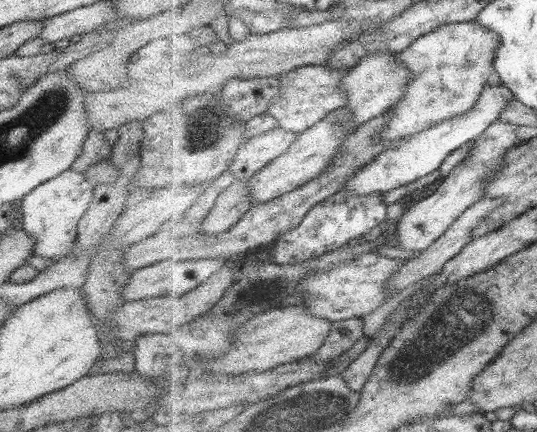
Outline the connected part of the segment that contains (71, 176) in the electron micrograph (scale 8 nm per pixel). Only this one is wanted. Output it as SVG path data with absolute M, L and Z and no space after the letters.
M69 168L36 186L21 198L22 211L18 225L25 232L29 232L31 238L35 240L35 256L53 260L73 250L77 240L79 220L85 215L85 211L93 200L94 187L83 173Z

